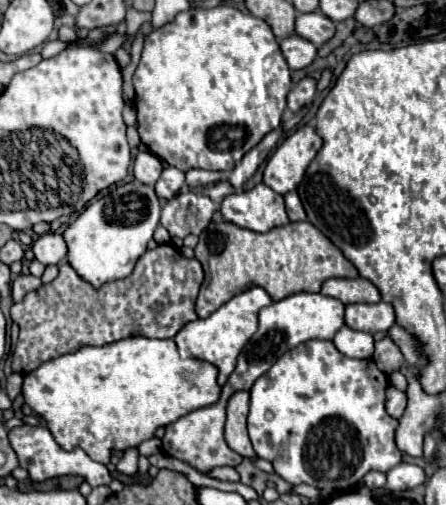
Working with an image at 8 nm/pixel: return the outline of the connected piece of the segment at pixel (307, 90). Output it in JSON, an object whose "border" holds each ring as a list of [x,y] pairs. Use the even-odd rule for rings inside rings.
{"border":[[[305,77],[301,79],[291,91],[289,91],[289,97],[287,97],[287,107],[289,111],[297,113],[305,103],[309,103],[315,95],[315,85],[317,81],[313,77]]]}

